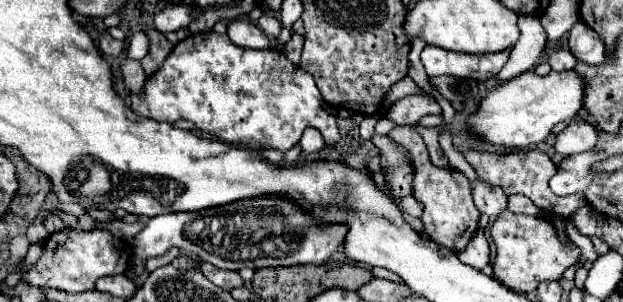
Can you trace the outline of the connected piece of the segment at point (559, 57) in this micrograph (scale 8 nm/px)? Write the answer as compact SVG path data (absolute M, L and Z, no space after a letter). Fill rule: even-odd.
M558 49L550 55L550 65L554 71L566 71L566 69L574 69L576 67L576 57L572 57L570 49Z

